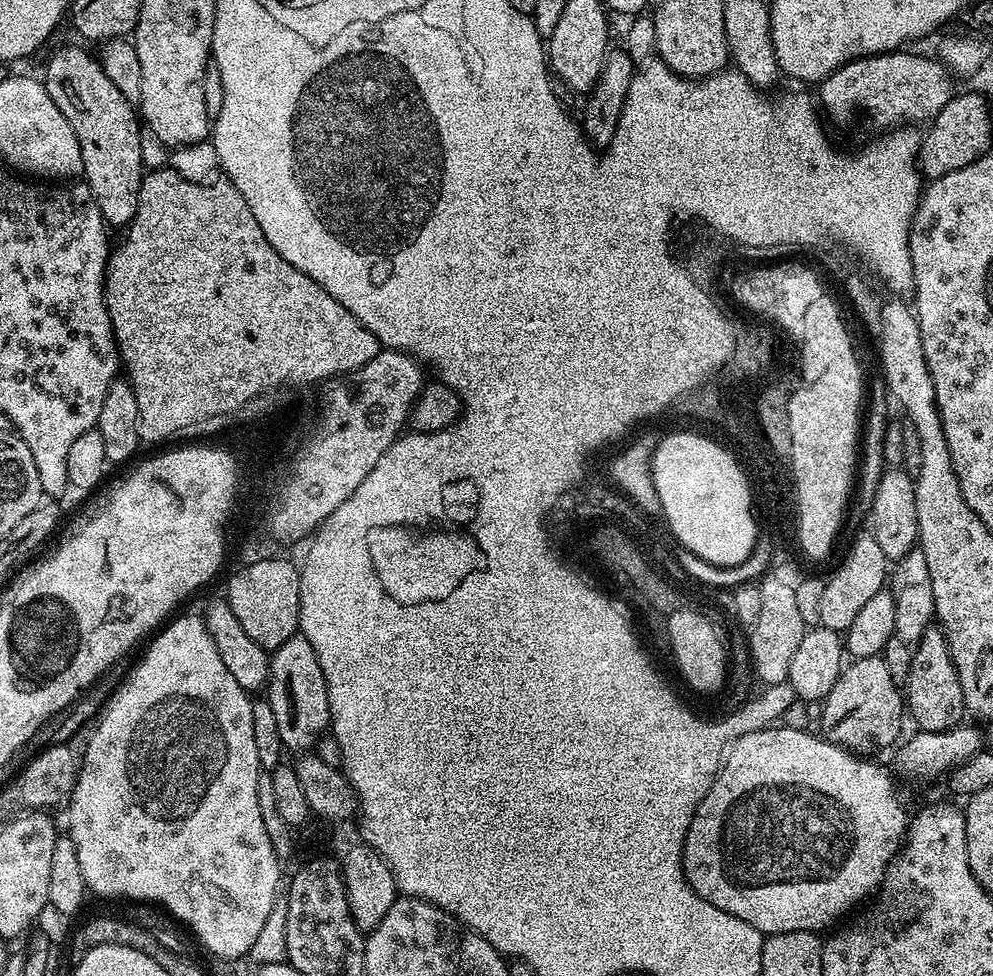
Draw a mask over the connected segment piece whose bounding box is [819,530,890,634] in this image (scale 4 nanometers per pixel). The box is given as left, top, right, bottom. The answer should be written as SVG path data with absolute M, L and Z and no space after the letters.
M864 530L864 533L849 546L844 561L833 570L832 577L824 580L819 627L829 628L841 634L847 633L850 622L854 622L854 618L862 610L862 605L870 602L874 594L885 591L889 576L890 561L886 554L882 554L871 531Z

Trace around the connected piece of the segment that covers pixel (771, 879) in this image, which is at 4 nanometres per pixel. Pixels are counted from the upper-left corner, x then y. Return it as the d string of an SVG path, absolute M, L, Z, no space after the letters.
M769 726L757 732L745 732L736 737L727 749L720 766L720 773L713 776L712 785L696 808L694 818L686 830L684 849L682 850L682 866L686 882L710 906L718 906L718 910L726 910L726 914L734 914L734 918L742 918L750 926L754 926L762 934L773 932L814 932L823 933L823 928L831 929L836 919L847 908L852 908L863 896L871 897L880 887L884 873L888 870L893 856L901 847L905 831L910 819L904 813L900 800L896 797L896 788L892 785L894 776L891 771L879 768L872 758L861 758L855 752L848 752L831 744L823 735L811 736L811 731L792 729L785 726Z

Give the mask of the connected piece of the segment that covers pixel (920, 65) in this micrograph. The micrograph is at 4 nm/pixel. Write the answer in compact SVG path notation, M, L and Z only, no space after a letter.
M912 50L851 60L819 81L818 104L823 115L836 124L854 119L859 112L893 112L896 116L921 116L925 122L931 121L951 102L954 76L939 59L931 60L928 56L908 51Z

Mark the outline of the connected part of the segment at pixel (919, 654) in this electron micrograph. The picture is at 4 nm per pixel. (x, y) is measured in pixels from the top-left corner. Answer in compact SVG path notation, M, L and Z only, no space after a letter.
M938 626L928 628L914 646L906 685L906 712L916 719L915 727L925 732L950 732L965 719L962 682L958 682L958 670L950 658L944 632Z

